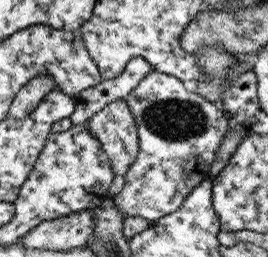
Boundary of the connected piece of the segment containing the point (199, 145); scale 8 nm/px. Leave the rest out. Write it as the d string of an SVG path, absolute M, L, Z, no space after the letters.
M150 72L136 90L132 90L125 98L134 115L139 139L139 153L124 178L126 183L122 191L113 197L113 203L125 216L142 216L149 221L156 221L167 214L178 210L182 201L202 180L210 179L208 168L212 166L220 146L225 142L229 130L228 119L220 104L210 102L194 92L190 92L184 81L160 72Z

